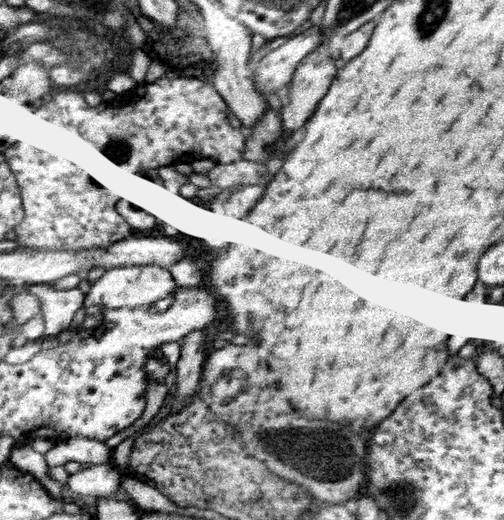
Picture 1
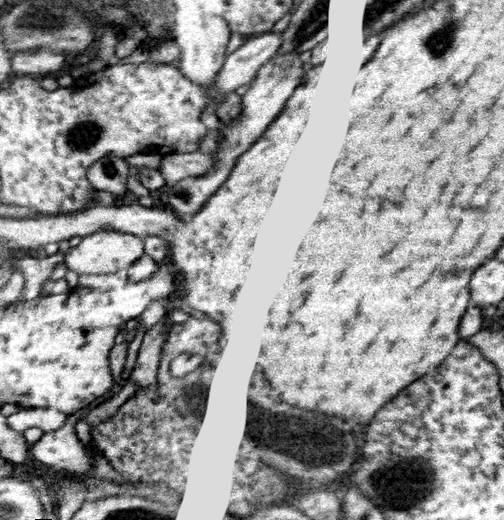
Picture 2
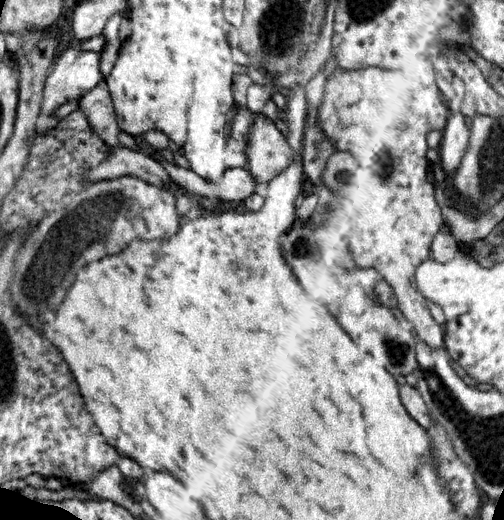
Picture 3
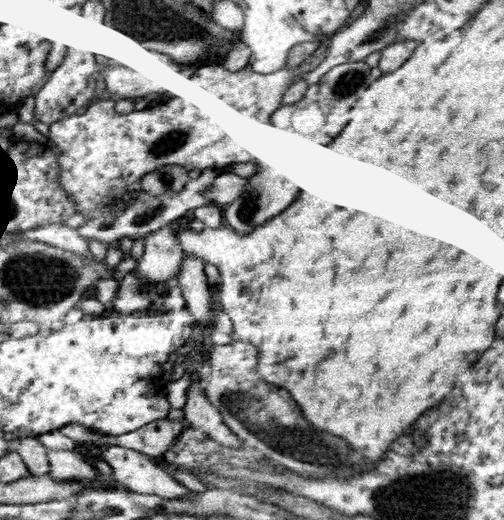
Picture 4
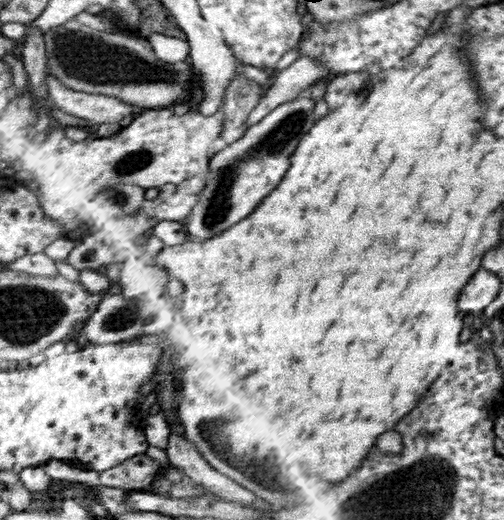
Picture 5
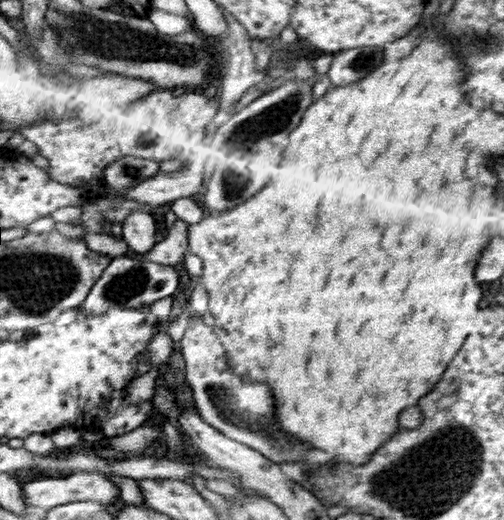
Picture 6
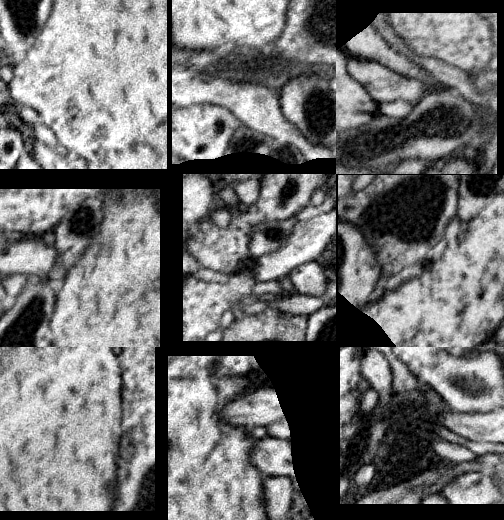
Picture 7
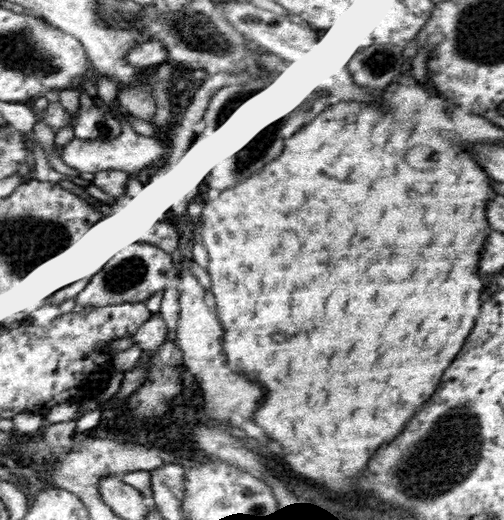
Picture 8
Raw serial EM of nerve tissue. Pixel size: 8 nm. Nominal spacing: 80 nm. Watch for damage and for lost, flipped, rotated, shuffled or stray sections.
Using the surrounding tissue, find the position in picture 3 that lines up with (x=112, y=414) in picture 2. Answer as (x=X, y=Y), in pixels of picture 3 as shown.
(x=98, y=126)

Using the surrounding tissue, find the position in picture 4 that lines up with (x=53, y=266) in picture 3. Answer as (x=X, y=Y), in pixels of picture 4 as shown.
(x=318, y=446)

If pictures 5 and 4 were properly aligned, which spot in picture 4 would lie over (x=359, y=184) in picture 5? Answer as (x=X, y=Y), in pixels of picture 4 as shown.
(x=414, y=145)

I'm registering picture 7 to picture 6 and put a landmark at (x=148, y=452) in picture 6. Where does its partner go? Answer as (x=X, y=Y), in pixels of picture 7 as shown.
(x=421, y=464)

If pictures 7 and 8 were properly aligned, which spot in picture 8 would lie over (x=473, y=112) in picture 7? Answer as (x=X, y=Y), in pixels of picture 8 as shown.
(x=222, y=35)

